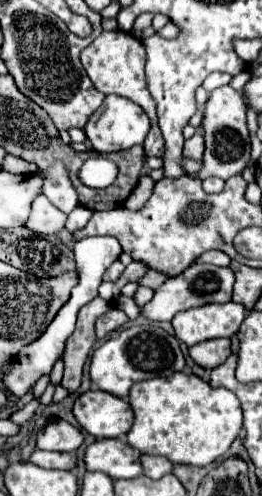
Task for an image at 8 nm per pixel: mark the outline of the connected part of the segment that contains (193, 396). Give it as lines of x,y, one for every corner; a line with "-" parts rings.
174,373
162,379
134,383
128,393
134,425
126,435
130,447
146,455
162,455
176,463
210,465
228,451
242,429
242,409
230,389
214,389
194,373

